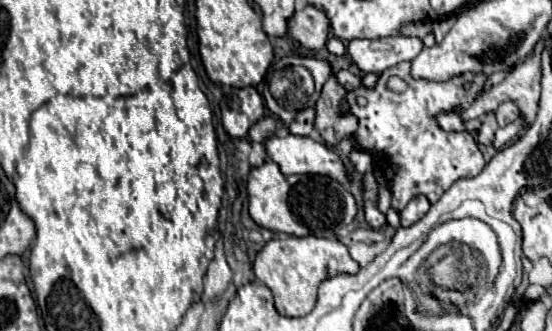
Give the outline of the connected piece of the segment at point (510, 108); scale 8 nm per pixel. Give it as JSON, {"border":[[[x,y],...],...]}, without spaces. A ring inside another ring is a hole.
{"border":[[[503,101],[497,109],[497,123],[499,127],[505,127],[509,123],[513,123],[515,119],[519,119],[519,109],[517,105],[513,105],[513,101]]]}

